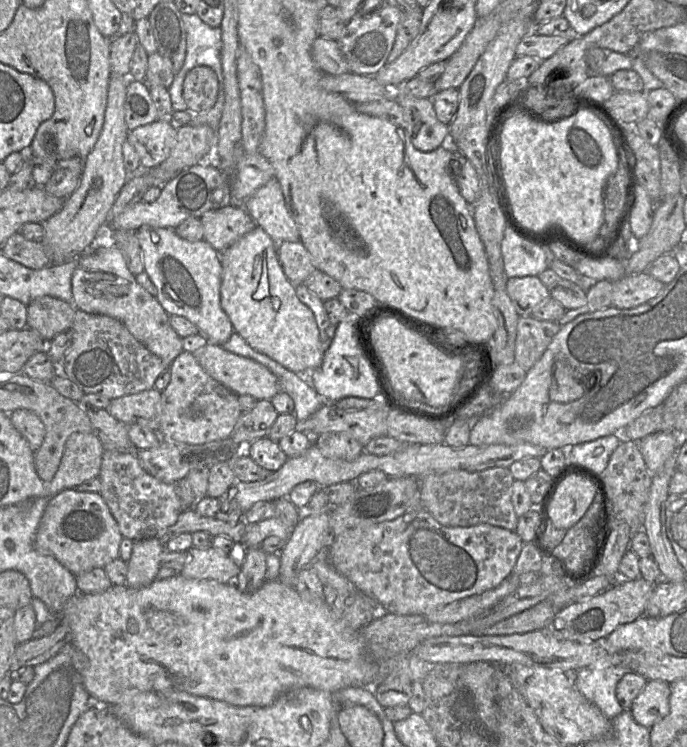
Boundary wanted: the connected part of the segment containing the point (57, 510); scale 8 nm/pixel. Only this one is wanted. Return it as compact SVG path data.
M65 489L51 497L41 517L34 546L42 554L54 556L74 575L104 568L119 558L123 536L118 523L99 492Z

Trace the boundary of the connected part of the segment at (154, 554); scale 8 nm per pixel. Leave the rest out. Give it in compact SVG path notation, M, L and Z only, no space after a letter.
M157 537L134 541L127 561L127 586L139 589L150 585L160 569L160 558L165 546Z

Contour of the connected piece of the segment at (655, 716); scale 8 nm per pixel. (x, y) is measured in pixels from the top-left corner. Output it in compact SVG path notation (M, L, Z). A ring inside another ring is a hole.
M649 680L630 708L634 720L651 728L666 717L670 710L670 683L661 680Z

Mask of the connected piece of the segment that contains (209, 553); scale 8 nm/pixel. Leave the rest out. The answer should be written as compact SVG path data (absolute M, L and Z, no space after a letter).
M213 546L206 549L191 547L186 553L186 563L179 572L184 577L230 583L240 572L240 567L230 555Z

